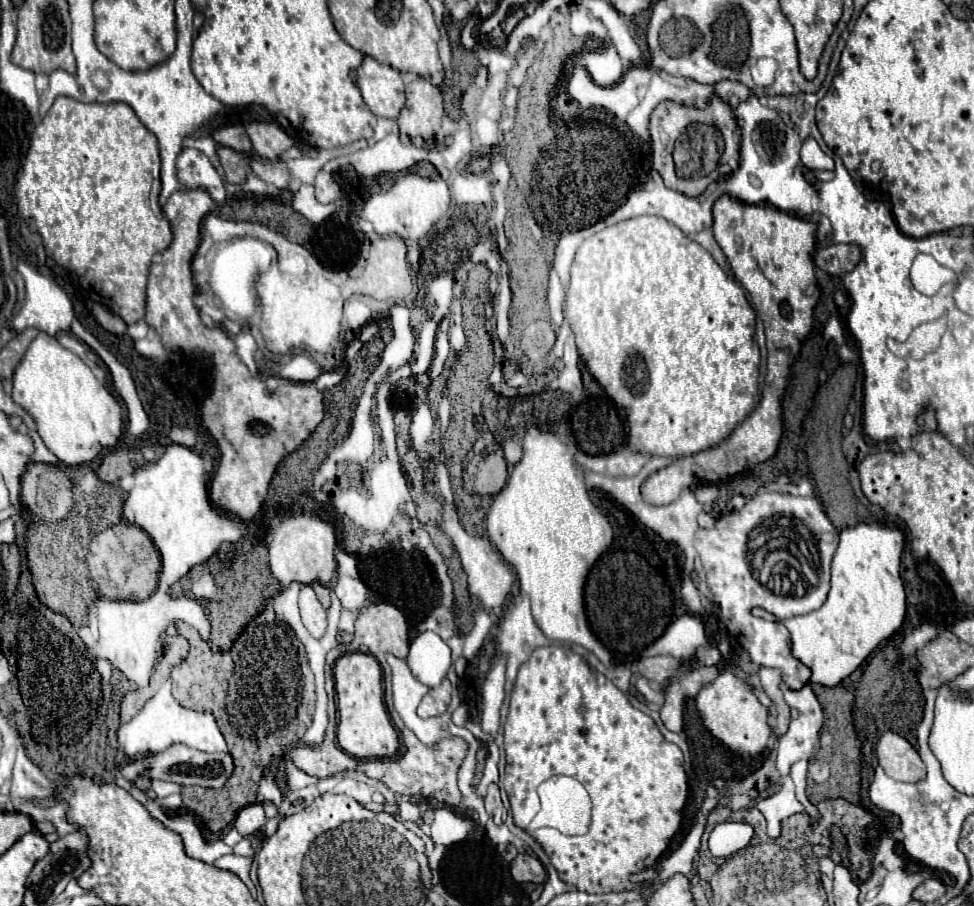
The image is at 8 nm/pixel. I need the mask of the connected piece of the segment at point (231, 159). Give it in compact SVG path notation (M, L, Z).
M218 147L218 155L222 161L222 167L226 171L226 179L232 183L244 181L248 169L250 169L250 157L244 153L238 153L230 147Z

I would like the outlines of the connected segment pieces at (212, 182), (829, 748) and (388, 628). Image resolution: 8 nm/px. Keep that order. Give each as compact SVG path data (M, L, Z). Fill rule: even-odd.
M182 149L178 155L178 179L184 189L206 189L216 205L226 199L224 181L208 157L196 149Z
M860 671L846 677L836 687L826 687L814 683L814 695L818 697L822 709L824 709L824 725L820 733L820 751L818 757L824 759L830 765L830 779L828 779L828 797L830 799L846 799L854 805L860 805L860 741L854 731L852 723L852 701L854 701L854 689L856 681L860 677Z
M370 603L356 619L354 641L348 645L348 651L370 653L380 665L384 661L382 669L386 669L386 653L392 651L406 657L402 643L408 643L408 621L402 611L390 603ZM394 645L402 649L396 649Z

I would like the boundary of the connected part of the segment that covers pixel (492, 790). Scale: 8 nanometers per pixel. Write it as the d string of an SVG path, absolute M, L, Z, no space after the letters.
M492 783L488 787L488 795L484 797L484 803L486 803L486 811L492 815L494 823L496 825L502 825L504 819L506 819L506 809L502 805L502 799L500 799L500 789L496 783Z

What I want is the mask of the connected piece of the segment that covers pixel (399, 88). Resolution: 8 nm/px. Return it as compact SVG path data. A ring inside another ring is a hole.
M364 57L360 67L356 67L350 77L374 115L396 119L406 101L404 85L406 88L414 77L420 76L410 72L398 73L390 65L382 65L372 57Z

